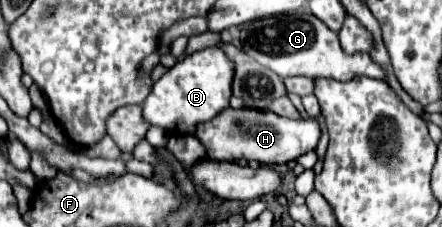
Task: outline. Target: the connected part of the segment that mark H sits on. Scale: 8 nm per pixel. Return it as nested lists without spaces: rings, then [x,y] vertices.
[[[226,107],[224,113],[218,113],[218,117],[214,117],[214,121],[208,121],[208,123],[198,125],[198,131],[194,131],[194,137],[200,139],[200,143],[204,145],[206,157],[216,159],[216,161],[238,161],[238,159],[244,157],[246,161],[258,161],[262,165],[284,165],[288,161],[298,159],[306,151],[312,151],[318,145],[320,125],[318,125],[316,119],[300,119],[300,121],[294,121],[294,119],[278,117],[276,113],[270,113],[268,109],[266,111],[258,111],[258,109],[242,107],[242,109],[236,111],[232,107]]]

